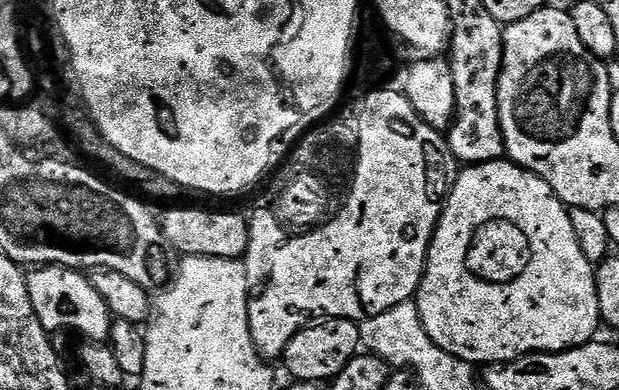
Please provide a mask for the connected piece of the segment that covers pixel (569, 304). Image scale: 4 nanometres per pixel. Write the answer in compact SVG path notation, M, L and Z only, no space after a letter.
M508 158L496 159L490 163L475 163L456 172L445 206L429 242L429 256L425 262L425 272L415 296L419 309L419 317L423 321L423 329L447 353L459 357L474 365L490 363L509 363L512 359L520 359L523 355L531 355L539 351L569 351L573 347L582 347L584 343L594 342L597 327L602 326L599 313L599 293L595 289L597 276L594 264L583 257L583 249L579 249L579 241L575 241L575 229L571 229L570 208L562 203L561 198L553 192L551 185L543 181L535 173L523 169Z

